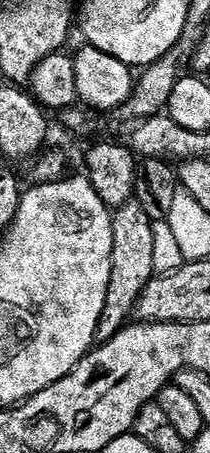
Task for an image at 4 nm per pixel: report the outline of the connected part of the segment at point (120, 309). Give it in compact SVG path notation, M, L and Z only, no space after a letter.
M131 200L112 214L112 276L108 280L108 296L104 300L104 312L98 321L99 343L112 340L131 321L140 292L148 288L155 278L153 265L153 220L140 208L140 204Z

